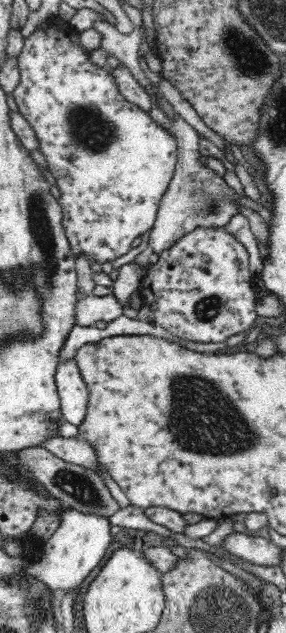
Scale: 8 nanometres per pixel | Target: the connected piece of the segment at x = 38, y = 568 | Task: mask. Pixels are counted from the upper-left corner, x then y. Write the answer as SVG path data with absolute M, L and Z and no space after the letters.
M68 510L62 513L62 524L57 534L42 546L38 559L26 570L26 573L51 592L78 593L80 584L86 582L86 578L94 572L94 568L100 564L100 560L112 546L111 539L108 518Z

